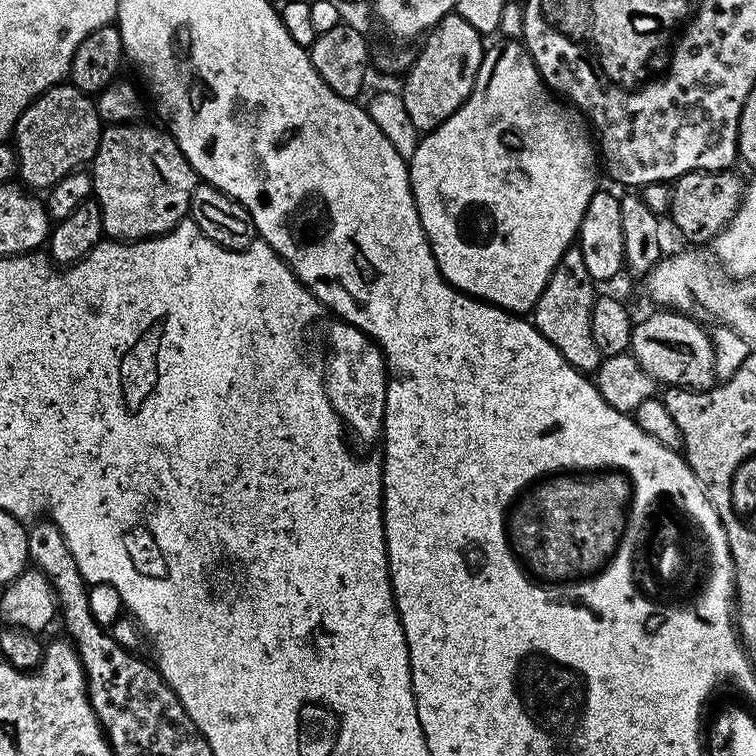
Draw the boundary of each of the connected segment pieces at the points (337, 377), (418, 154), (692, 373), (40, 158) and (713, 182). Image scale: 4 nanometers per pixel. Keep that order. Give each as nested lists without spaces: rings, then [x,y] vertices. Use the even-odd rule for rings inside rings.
[[[332,322],[328,328],[328,364],[324,368],[324,385],[330,402],[340,416],[345,429],[352,432],[364,444],[372,444],[381,439],[384,430],[386,410],[386,390],[388,389],[388,369],[375,340],[365,332],[359,332],[352,324]]]
[[[504,38],[499,42],[501,44],[496,44],[493,48],[491,45],[485,51],[470,98],[466,98],[464,105],[453,116],[446,118],[442,126],[438,126],[433,132],[421,135],[418,150],[414,150],[414,154],[410,157],[408,180],[412,184],[422,230],[426,234],[428,245],[432,247],[434,262],[438,262],[438,270],[446,283],[452,284],[460,292],[465,292],[467,296],[472,296],[476,300],[485,300],[495,308],[505,308],[507,312],[517,314],[528,314],[538,302],[542,290],[546,290],[546,282],[554,266],[558,266],[558,258],[562,258],[567,248],[573,247],[580,230],[580,223],[586,214],[586,206],[590,206],[590,198],[598,190],[596,184],[598,148],[593,137],[592,140],[588,137],[589,129],[581,113],[563,99],[553,95],[544,79],[540,77],[534,58],[523,43],[516,38]]]
[[[652,310],[645,320],[637,319],[632,329],[632,356],[660,386],[707,390],[717,383],[716,348],[709,329],[691,315],[675,310]]]
[[[61,82],[47,88],[36,101],[31,104],[18,118],[14,129],[14,147],[18,161],[18,176],[29,189],[47,190],[58,182],[58,178],[64,178],[76,168],[91,165],[96,157],[98,142],[102,131],[100,111],[96,108],[95,99],[89,93],[78,90],[70,82]]]
[[[725,170],[722,172],[687,172],[682,174],[671,185],[672,205],[668,216],[672,224],[689,240],[692,246],[708,246],[715,240],[717,234],[722,231],[734,218],[734,214],[740,208],[746,187],[745,177],[740,177],[736,170]]]

